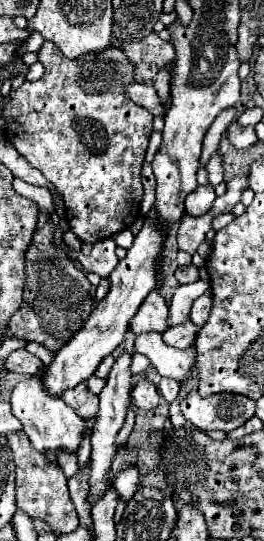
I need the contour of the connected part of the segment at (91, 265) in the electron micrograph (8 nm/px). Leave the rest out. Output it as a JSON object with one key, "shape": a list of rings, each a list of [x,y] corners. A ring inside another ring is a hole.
{"shape":[[[113,238],[99,240],[97,244],[93,244],[93,250],[91,250],[89,256],[86,256],[81,251],[75,252],[71,250],[64,241],[62,242],[62,247],[71,259],[78,260],[85,270],[95,272],[101,278],[107,278],[113,272],[113,268],[117,266],[117,262],[119,262],[117,256],[115,256],[115,242],[113,242]]]}

